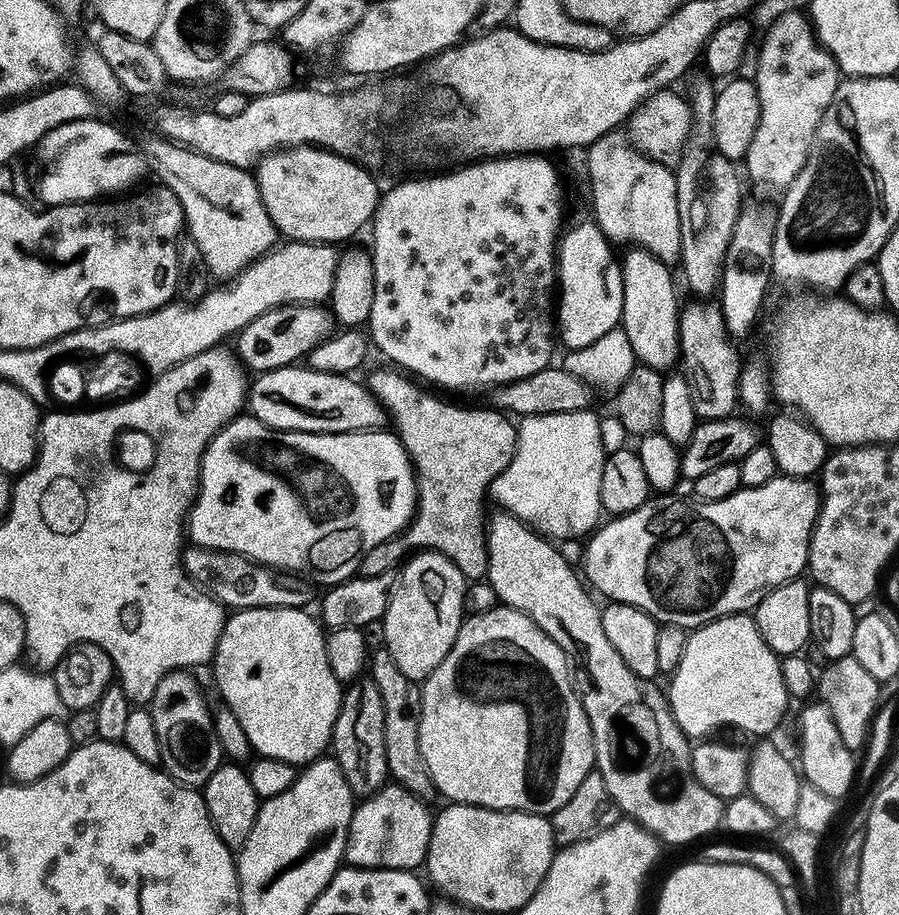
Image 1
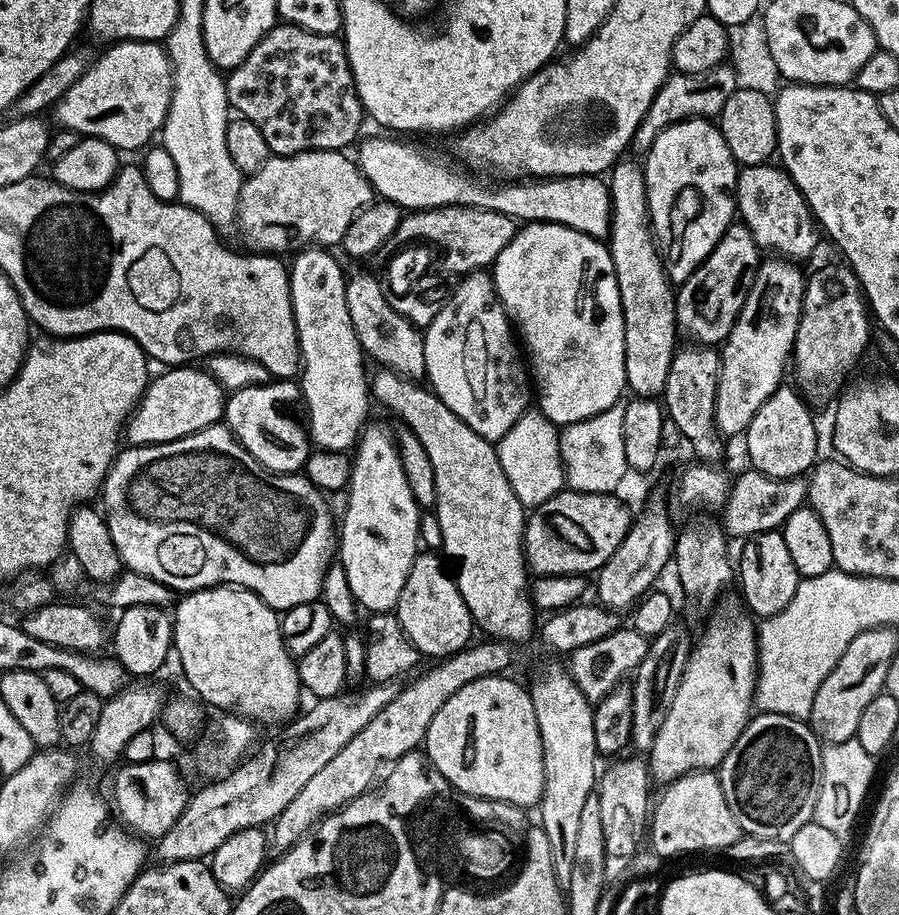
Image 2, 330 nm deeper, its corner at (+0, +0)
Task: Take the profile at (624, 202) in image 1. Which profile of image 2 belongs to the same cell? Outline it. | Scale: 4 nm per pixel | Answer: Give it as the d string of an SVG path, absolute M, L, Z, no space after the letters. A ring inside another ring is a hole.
M732 66L712 68L702 74L676 72L669 75L658 90L654 102L650 102L650 110L646 110L638 130L632 135L631 147L637 148L640 154L647 153L654 138L658 138L658 134L662 134L662 130L666 130L671 124L693 118L719 117L722 106L726 106L726 98L730 98L730 94L734 94L736 89L735 70Z

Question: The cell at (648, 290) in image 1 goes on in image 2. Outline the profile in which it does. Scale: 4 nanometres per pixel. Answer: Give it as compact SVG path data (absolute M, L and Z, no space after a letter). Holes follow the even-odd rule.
M376 136L373 140L364 140L361 139L358 144L358 149L360 148L360 156L358 155L358 167L361 172L364 174L365 180L369 180L372 184L373 193L377 197L383 198L385 200L389 200L390 202L394 202L400 207L401 210L427 210L429 208L443 208L445 206L471 206L474 208L488 208L492 212L501 212L502 214L506 214L507 216L512 217L513 220L517 222L539 222L542 224L563 224L566 228L573 228L574 230L578 230L579 232L586 233L587 236L594 236L597 238L604 238L609 235L610 229L612 227L612 196L608 192L607 183L599 175L594 176L554 176L551 178L536 178L531 182L508 182L503 186L504 188L487 188L486 185L483 184L480 179L475 175L466 176L462 172L458 172L454 170L452 167L448 166L446 163L438 160L434 156L427 156L426 153L423 152L420 148L415 148L412 144L403 144L403 139L400 138L392 138L396 140L387 140L384 136Z

